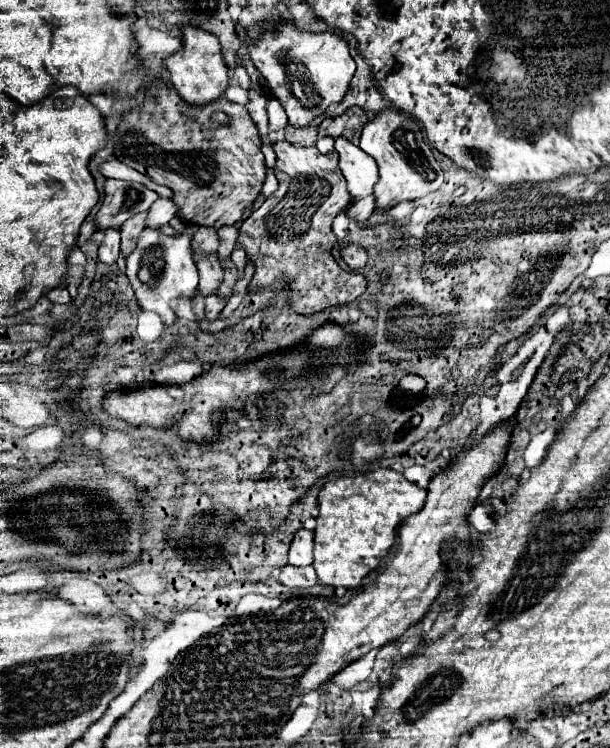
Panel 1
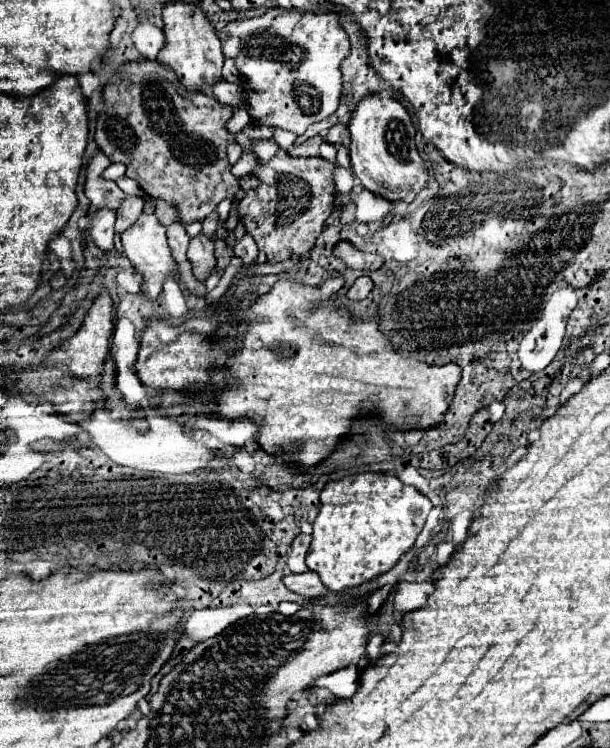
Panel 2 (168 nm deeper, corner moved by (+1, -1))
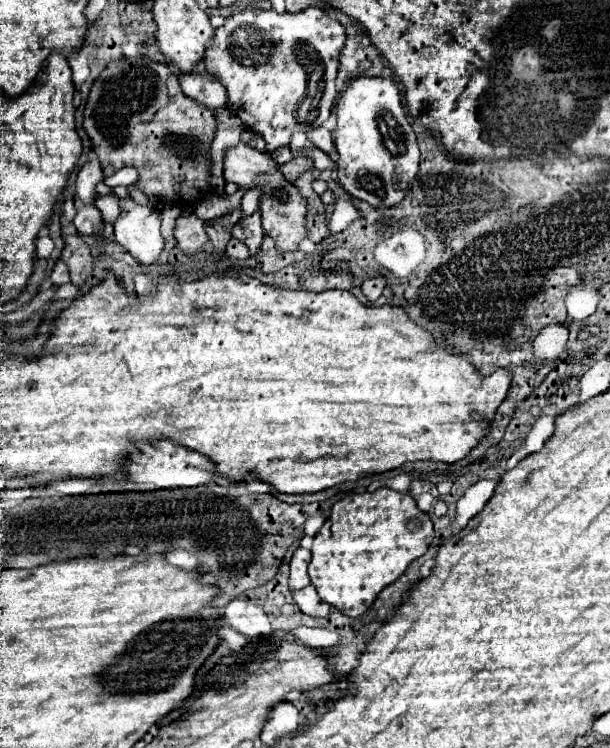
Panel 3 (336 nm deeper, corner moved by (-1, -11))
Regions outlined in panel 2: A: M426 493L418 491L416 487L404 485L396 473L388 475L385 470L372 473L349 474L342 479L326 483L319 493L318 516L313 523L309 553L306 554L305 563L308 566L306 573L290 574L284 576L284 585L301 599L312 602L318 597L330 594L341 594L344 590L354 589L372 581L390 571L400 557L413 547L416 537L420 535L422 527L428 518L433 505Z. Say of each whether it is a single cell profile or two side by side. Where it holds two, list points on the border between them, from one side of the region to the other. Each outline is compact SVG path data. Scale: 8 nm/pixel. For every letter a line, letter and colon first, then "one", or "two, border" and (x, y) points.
A: two, border (308, 570), (313, 570), (318, 575), (322, 584), (330, 593)

